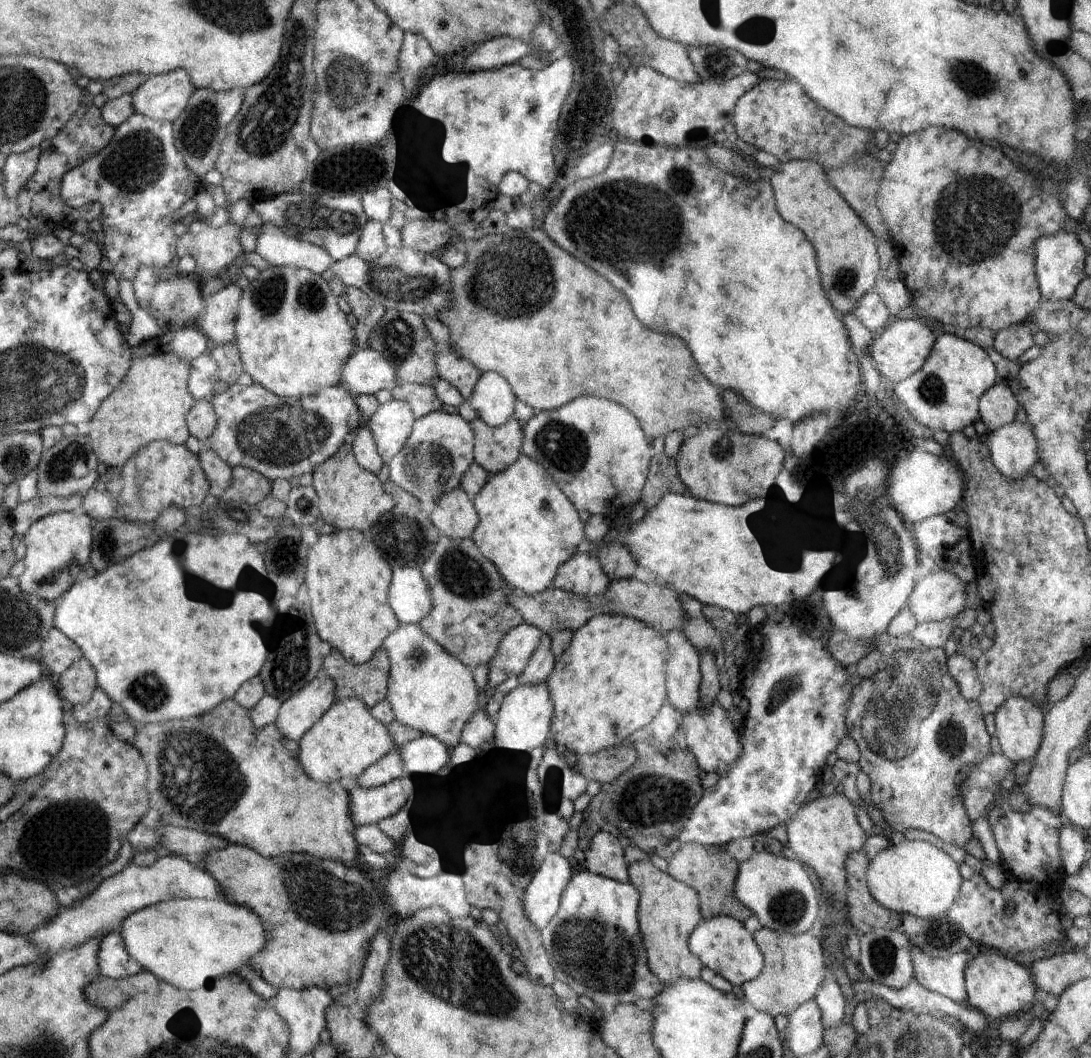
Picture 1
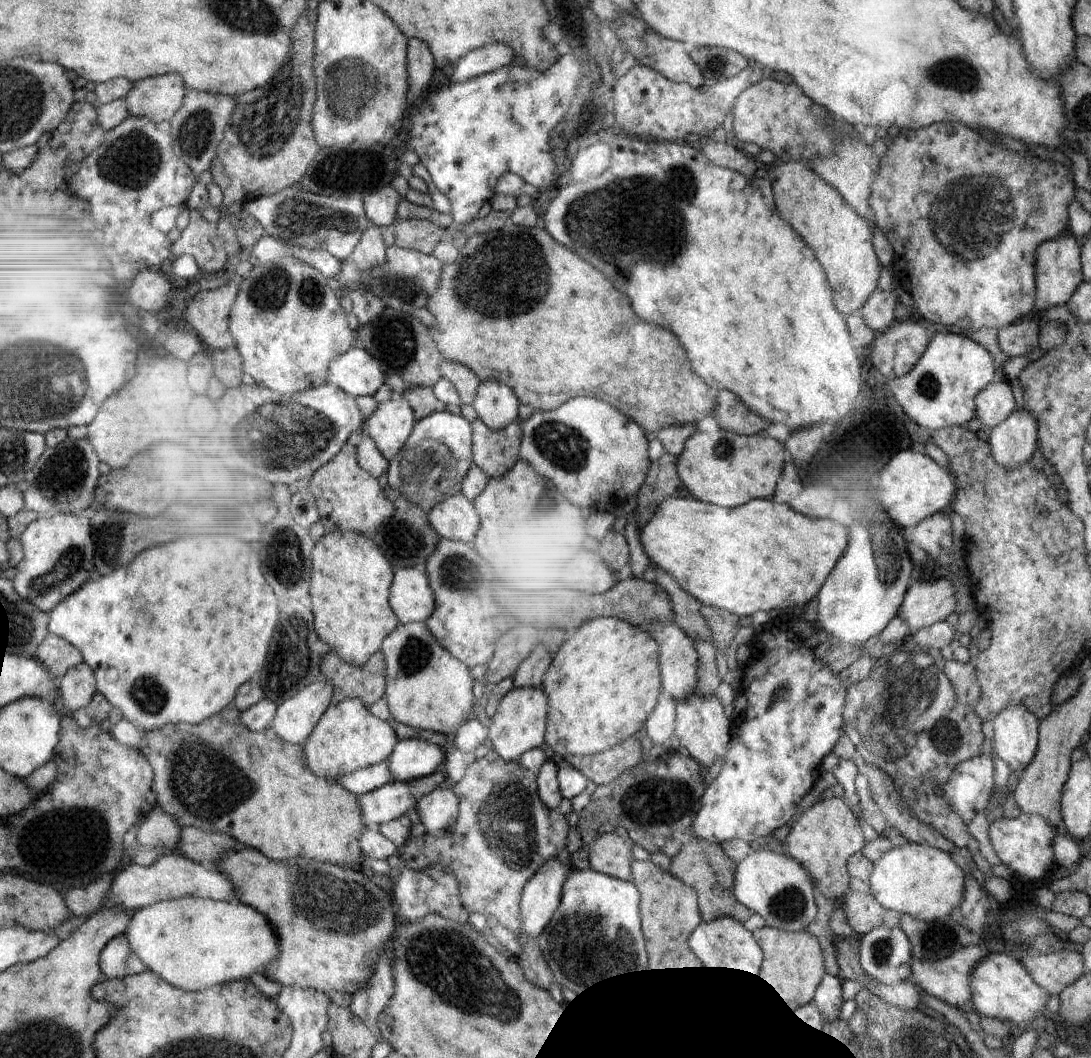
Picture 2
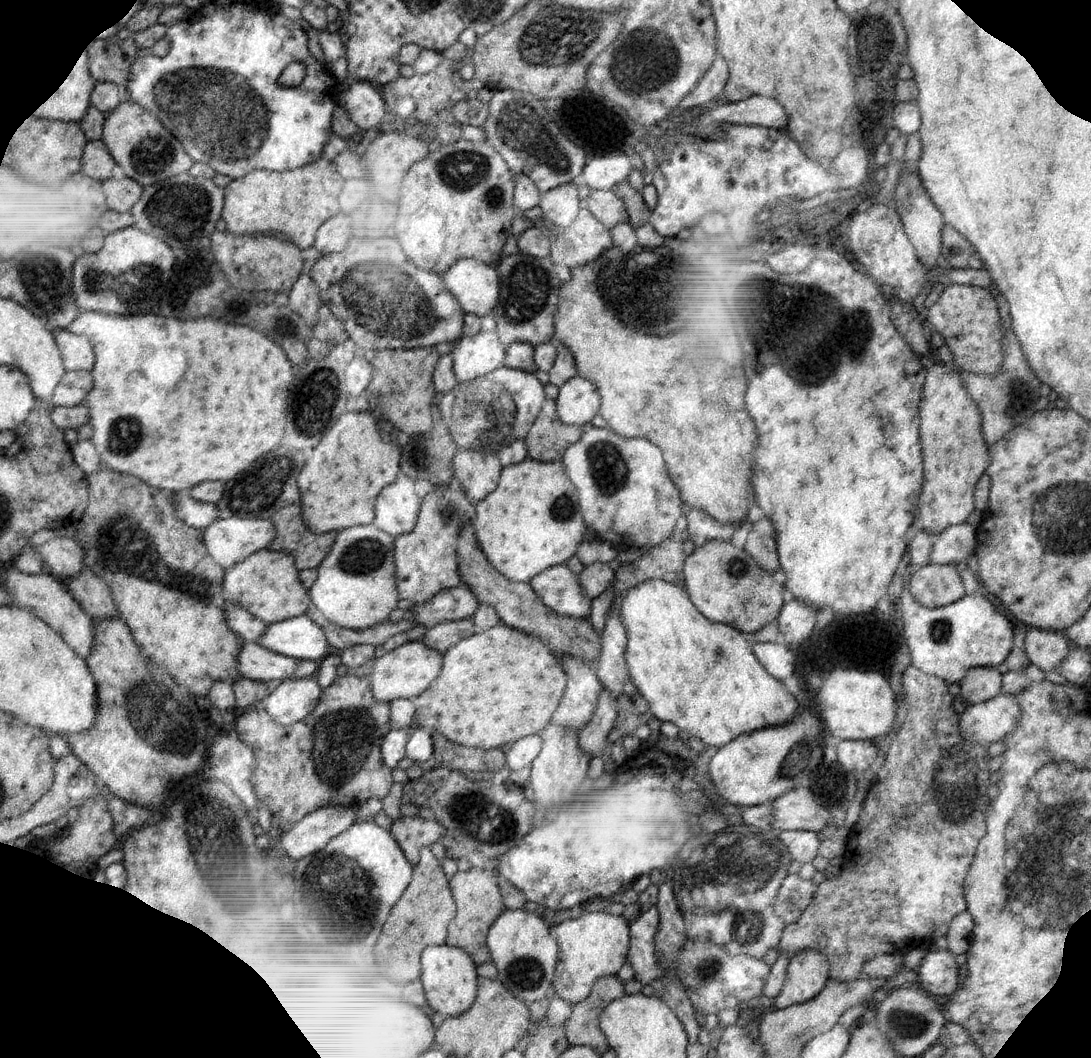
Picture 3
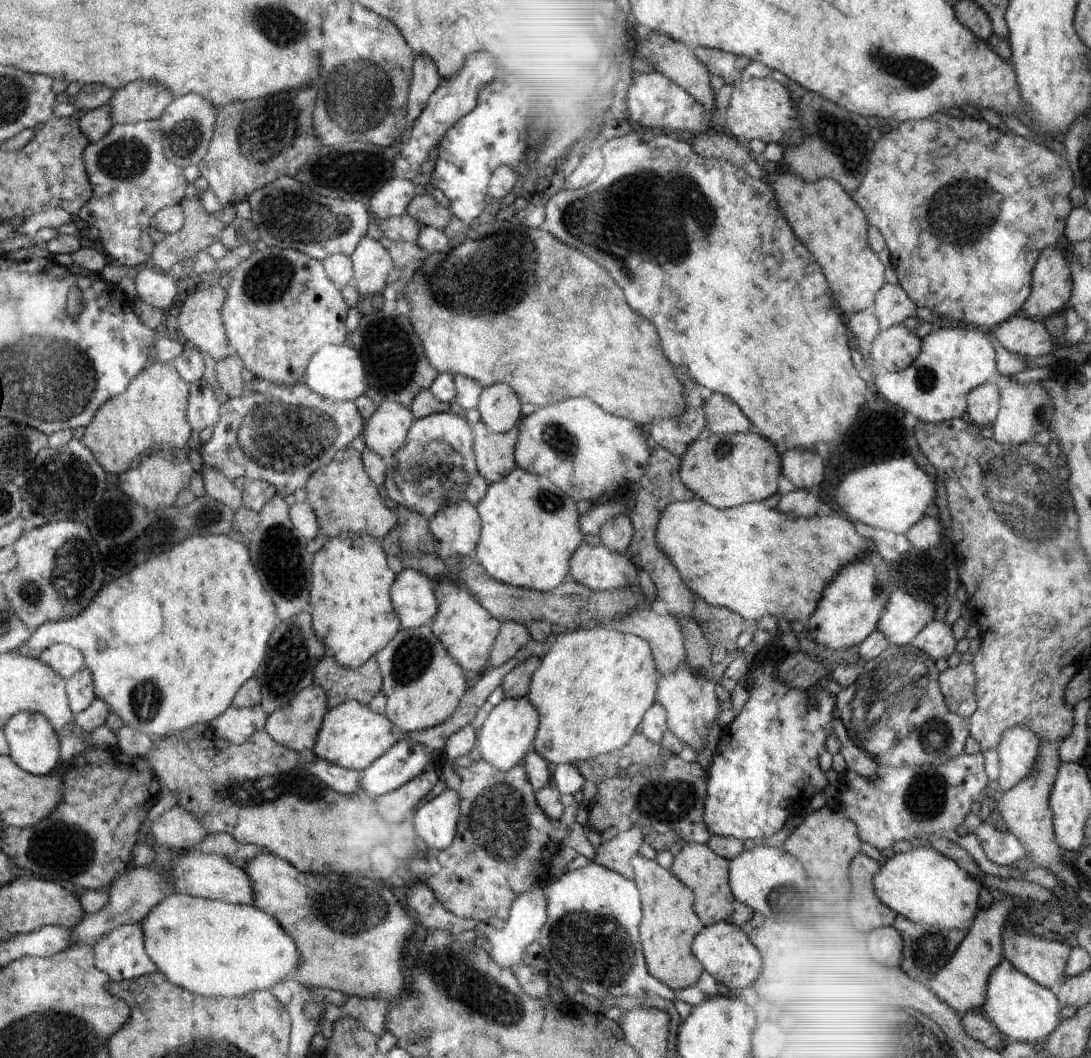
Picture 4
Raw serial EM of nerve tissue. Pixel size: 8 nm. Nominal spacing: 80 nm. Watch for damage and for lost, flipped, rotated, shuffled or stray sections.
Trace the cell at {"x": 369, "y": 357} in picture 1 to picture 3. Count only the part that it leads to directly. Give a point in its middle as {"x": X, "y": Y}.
{"x": 477, "y": 287}

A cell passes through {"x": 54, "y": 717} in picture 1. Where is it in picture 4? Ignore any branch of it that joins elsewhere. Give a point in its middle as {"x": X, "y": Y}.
{"x": 34, "y": 746}

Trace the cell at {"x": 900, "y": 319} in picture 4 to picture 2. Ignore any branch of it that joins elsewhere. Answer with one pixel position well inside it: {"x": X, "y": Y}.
{"x": 878, "y": 311}

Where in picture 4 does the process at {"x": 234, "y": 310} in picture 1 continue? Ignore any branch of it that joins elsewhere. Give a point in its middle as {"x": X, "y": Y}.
{"x": 200, "y": 319}

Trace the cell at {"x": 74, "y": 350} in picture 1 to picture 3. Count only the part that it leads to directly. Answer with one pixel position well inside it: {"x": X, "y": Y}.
{"x": 216, "y": 89}

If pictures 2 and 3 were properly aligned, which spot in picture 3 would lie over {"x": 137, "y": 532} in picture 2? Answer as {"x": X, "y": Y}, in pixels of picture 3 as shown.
{"x": 211, "y": 294}

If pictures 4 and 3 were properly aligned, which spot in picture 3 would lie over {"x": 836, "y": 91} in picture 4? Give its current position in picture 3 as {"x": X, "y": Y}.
{"x": 1036, "y": 341}

